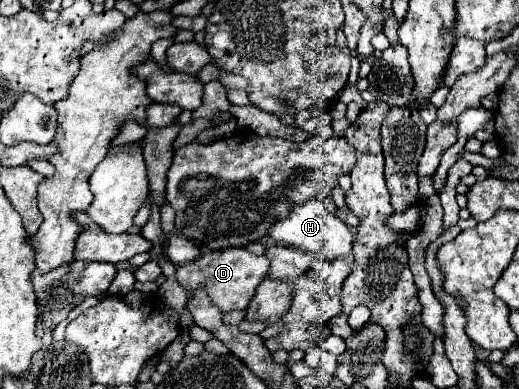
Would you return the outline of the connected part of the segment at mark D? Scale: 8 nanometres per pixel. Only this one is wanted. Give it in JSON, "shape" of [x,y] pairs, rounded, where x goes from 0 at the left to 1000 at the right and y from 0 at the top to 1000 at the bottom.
{"shape":[[[445,638],[445,643],[399,648],[360,679],[349,679],[341,689],[341,720],[349,735],[360,740],[360,751],[372,751],[380,735],[395,735],[410,781],[434,807],[445,797],[476,792],[480,771],[491,756],[491,740],[514,710],[514,694],[518,694],[518,668],[511,658],[484,653],[472,638]]]}

